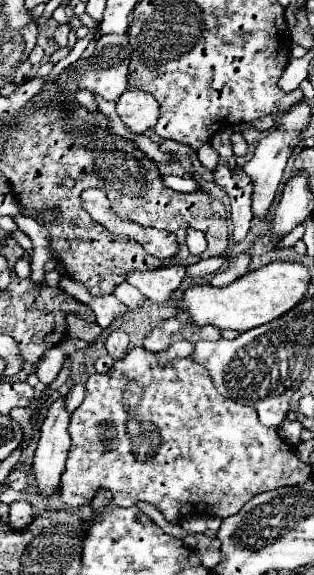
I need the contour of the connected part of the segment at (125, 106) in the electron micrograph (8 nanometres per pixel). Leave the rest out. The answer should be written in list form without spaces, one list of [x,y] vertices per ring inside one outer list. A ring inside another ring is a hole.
[[[126,90],[116,102],[116,112],[134,134],[144,134],[158,122],[160,104],[150,92]]]

